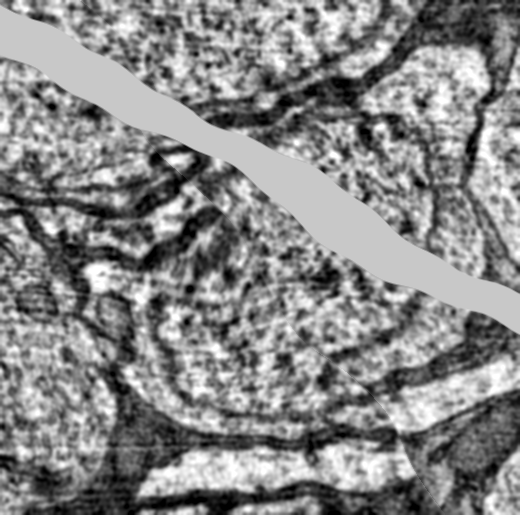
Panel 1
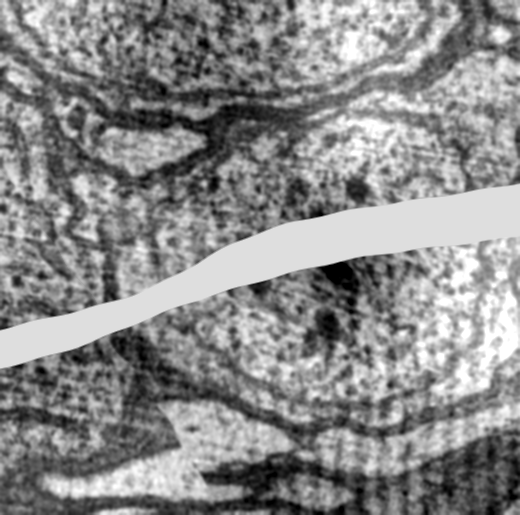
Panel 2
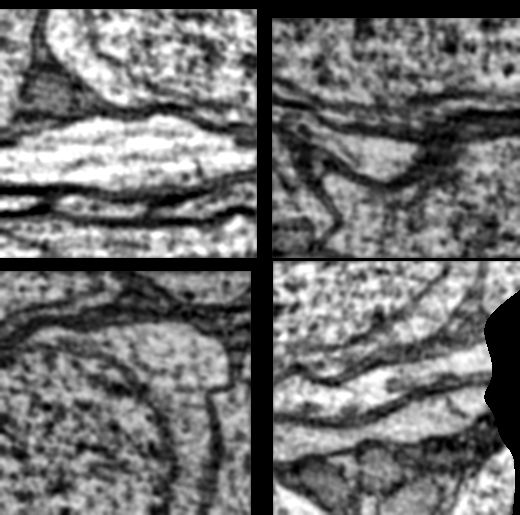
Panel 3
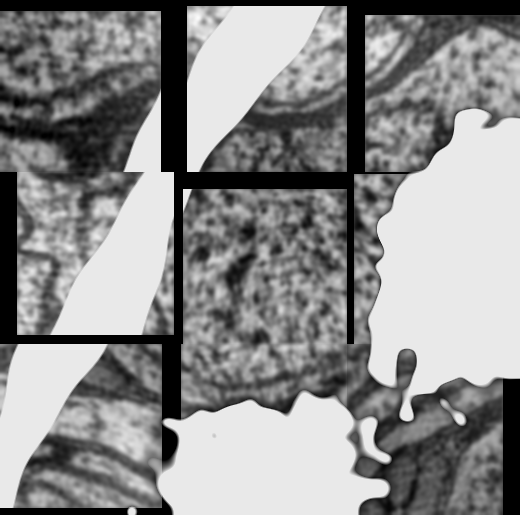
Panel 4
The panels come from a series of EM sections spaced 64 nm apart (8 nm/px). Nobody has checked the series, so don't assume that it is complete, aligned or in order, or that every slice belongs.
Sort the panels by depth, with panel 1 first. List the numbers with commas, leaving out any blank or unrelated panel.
1, 2, 3, 4

